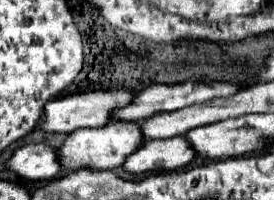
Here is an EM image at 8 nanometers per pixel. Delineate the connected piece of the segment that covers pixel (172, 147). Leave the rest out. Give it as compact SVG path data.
M183 136L167 140L149 140L125 160L123 170L133 176L157 174L165 170L173 172L185 168L193 158L195 154Z

